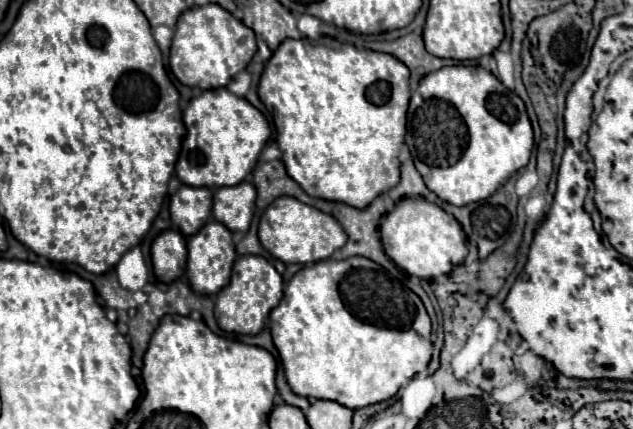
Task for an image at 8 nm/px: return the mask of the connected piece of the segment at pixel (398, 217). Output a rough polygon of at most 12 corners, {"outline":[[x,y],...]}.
{"outline":[[423,198],[383,216],[385,254],[431,280],[467,256],[465,232]]}

